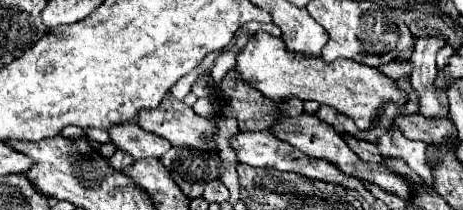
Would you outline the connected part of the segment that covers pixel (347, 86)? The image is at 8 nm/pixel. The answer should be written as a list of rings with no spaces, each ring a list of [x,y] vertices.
[[[262,31],[256,33],[254,41],[246,43],[246,47],[238,53],[236,69],[242,73],[244,81],[248,81],[268,99],[282,101],[290,95],[296,95],[302,101],[312,99],[320,105],[330,105],[346,117],[354,119],[360,129],[376,127],[386,105],[404,109],[404,103],[408,103],[408,99],[404,99],[404,91],[396,87],[396,81],[386,77],[376,67],[368,67],[350,59],[336,59],[332,63],[326,63],[322,57],[300,57],[288,53],[280,37]]]

